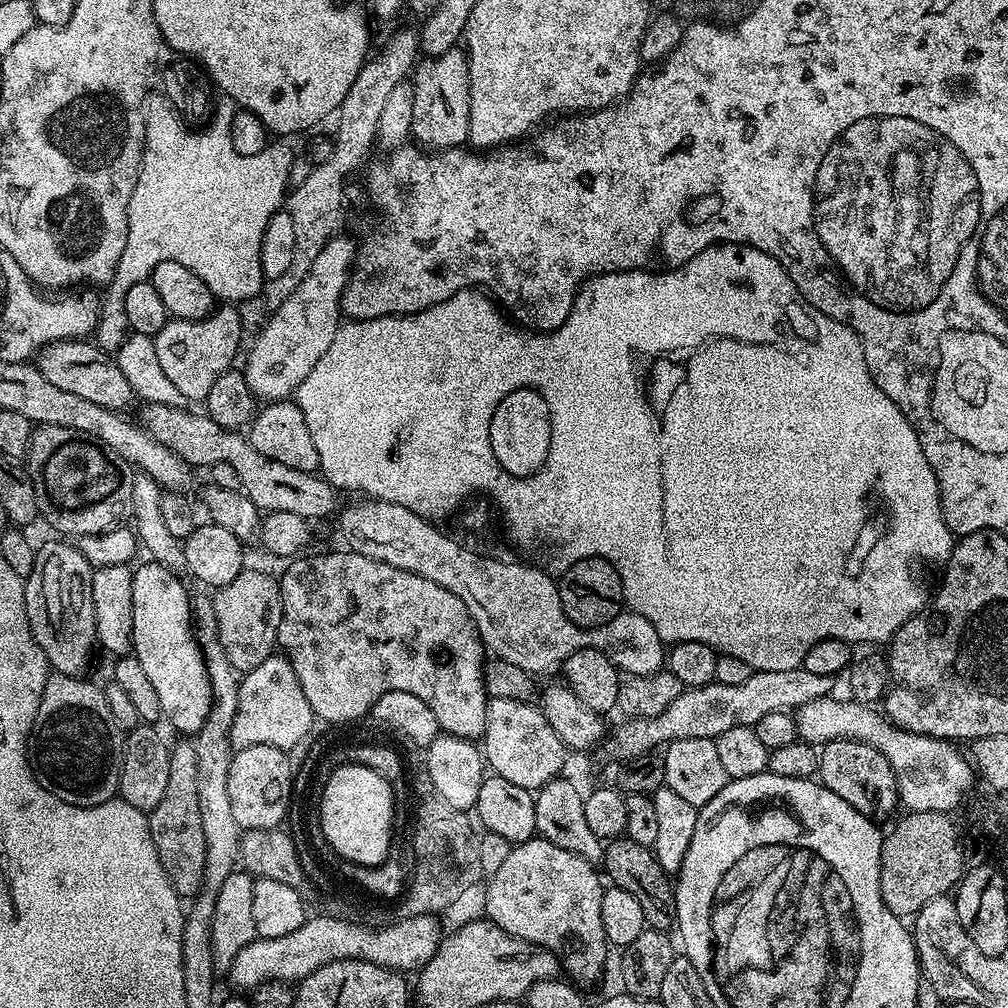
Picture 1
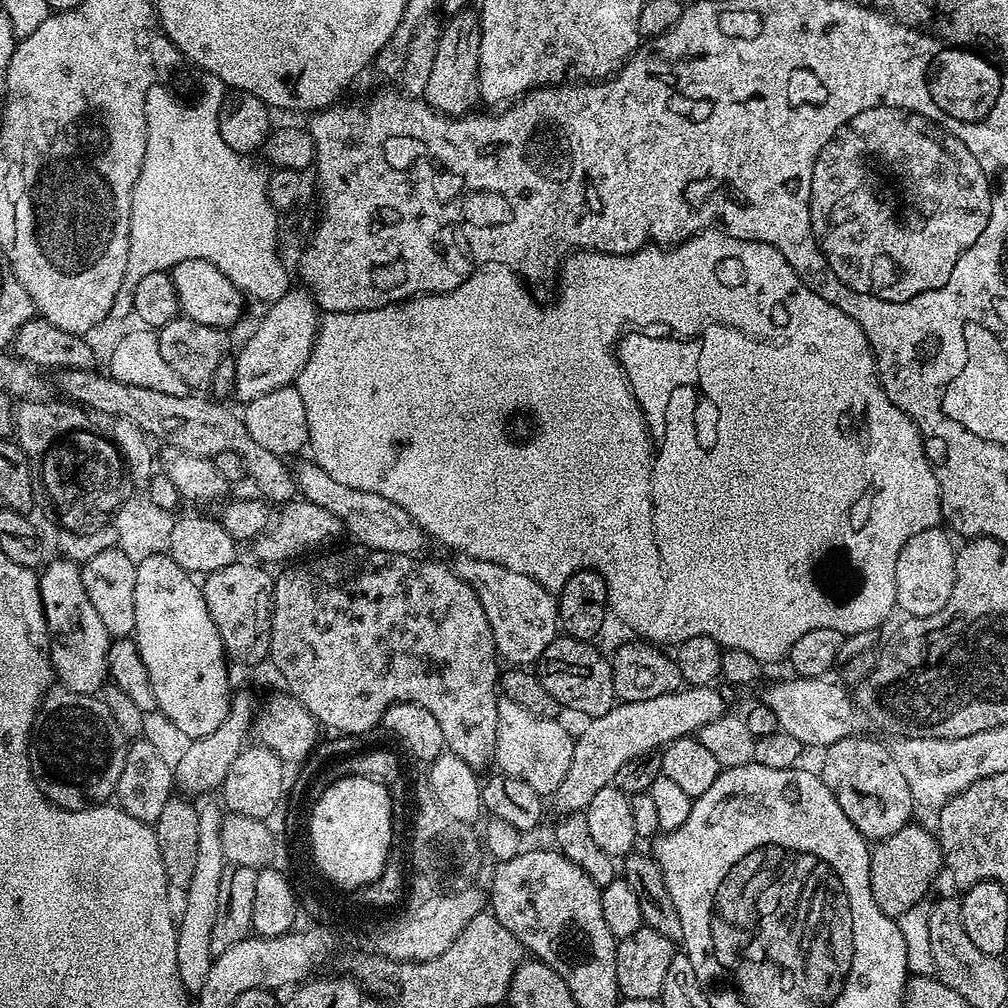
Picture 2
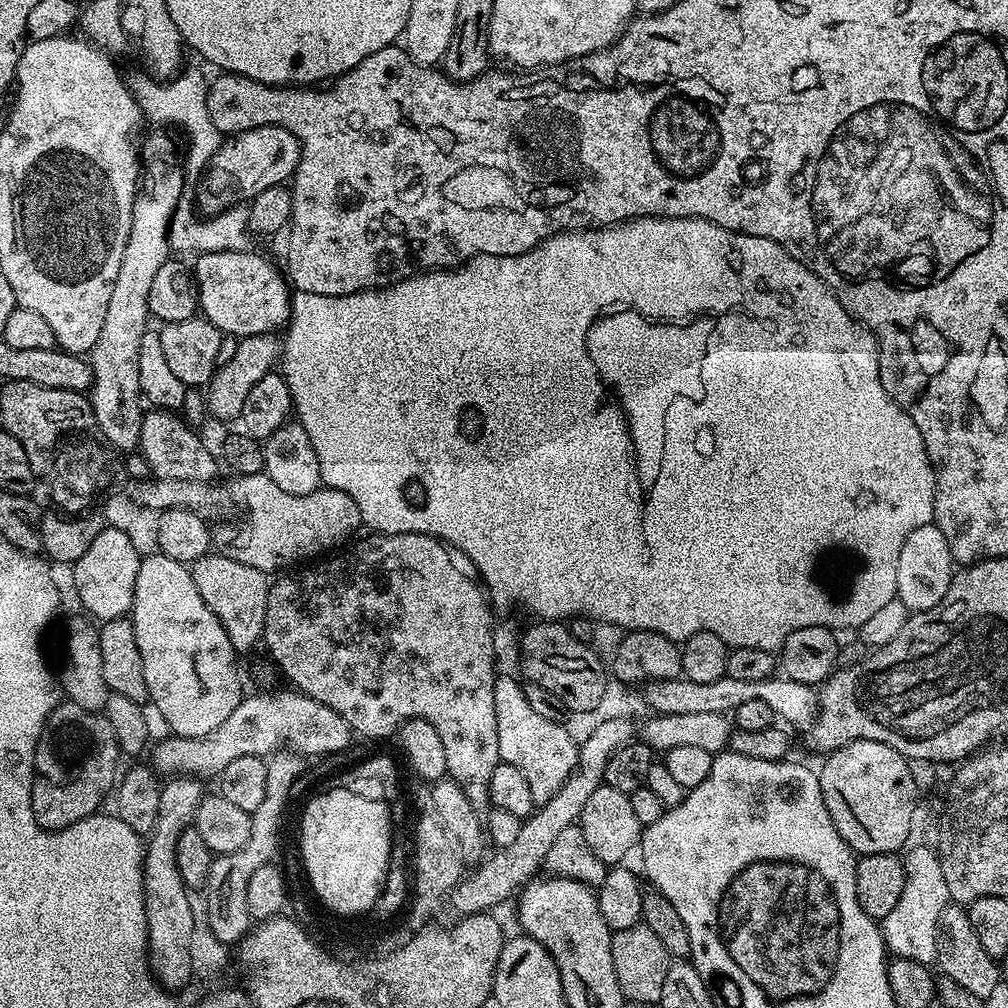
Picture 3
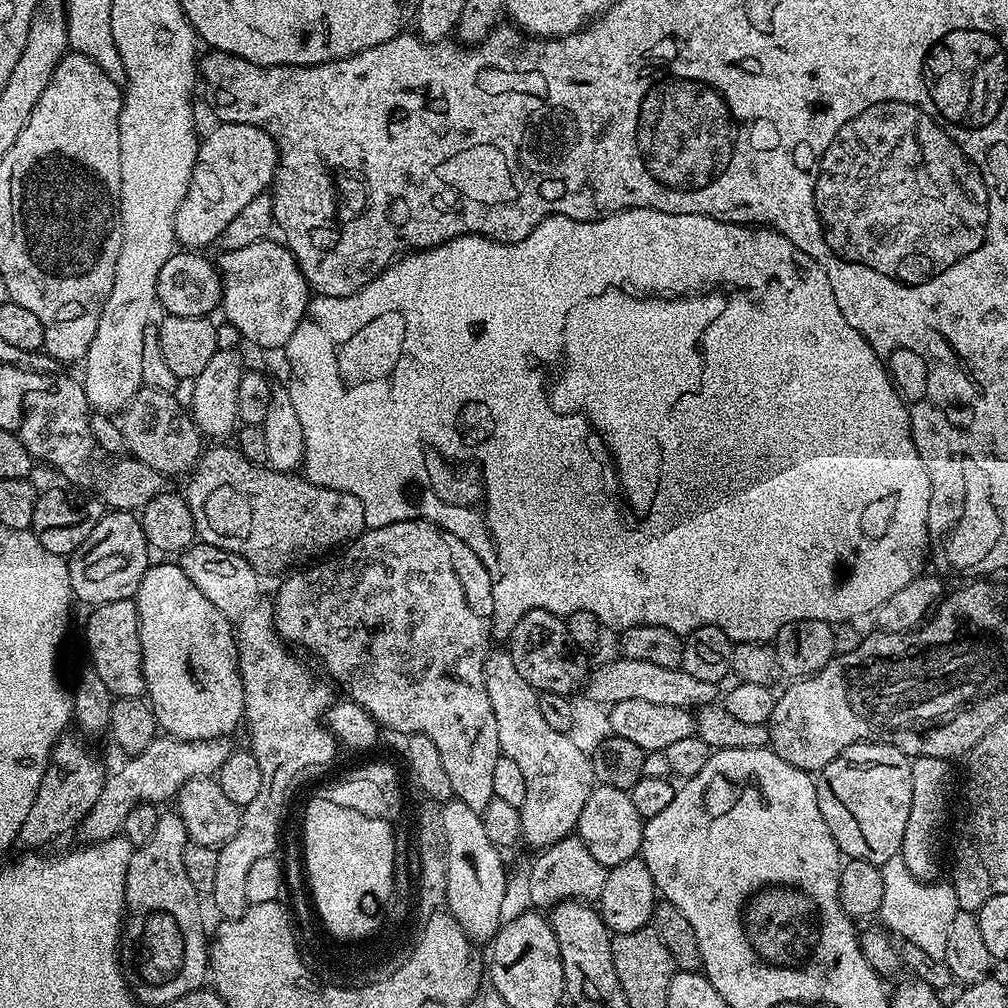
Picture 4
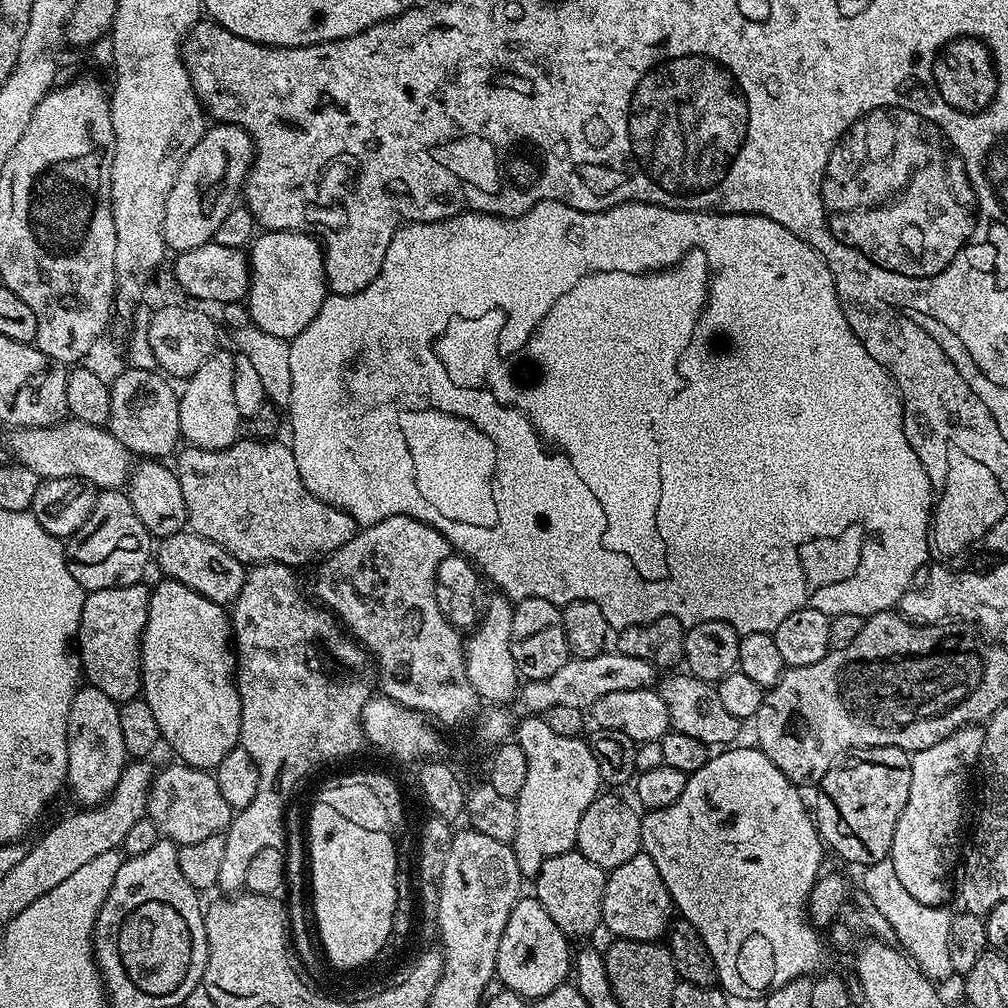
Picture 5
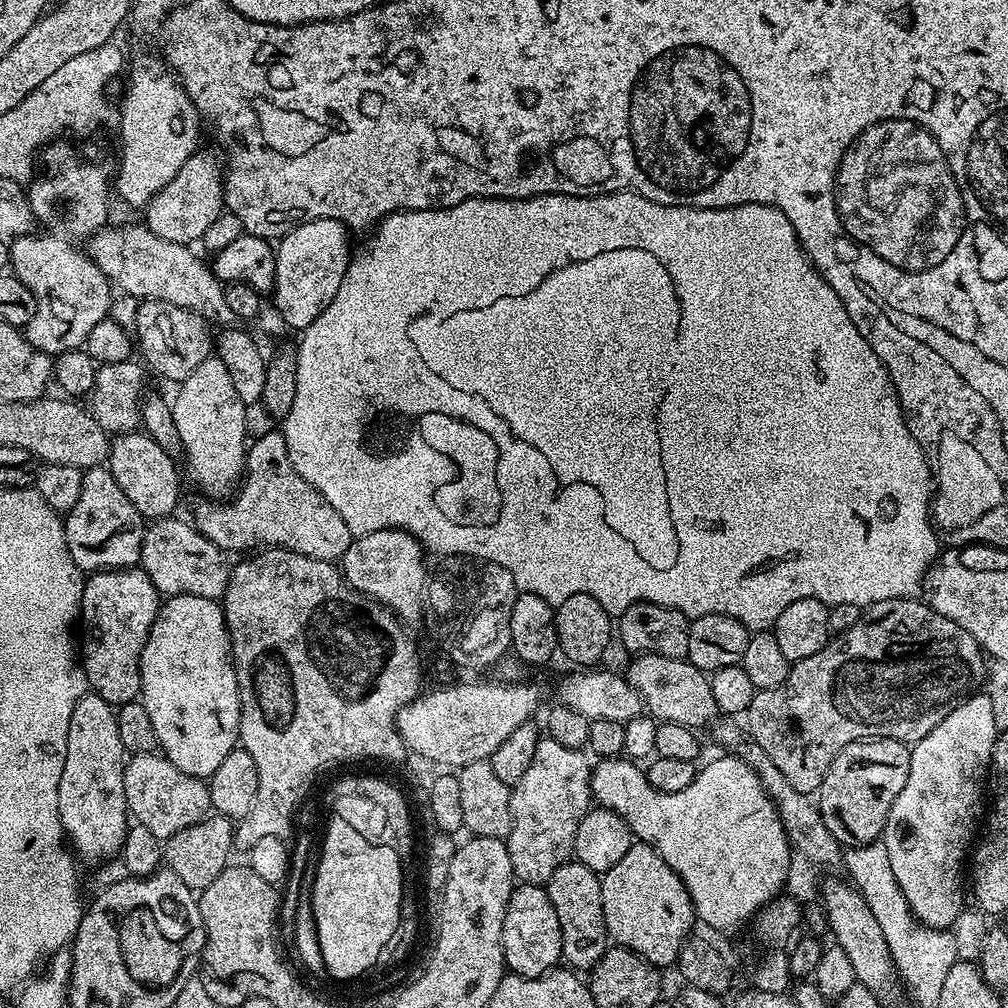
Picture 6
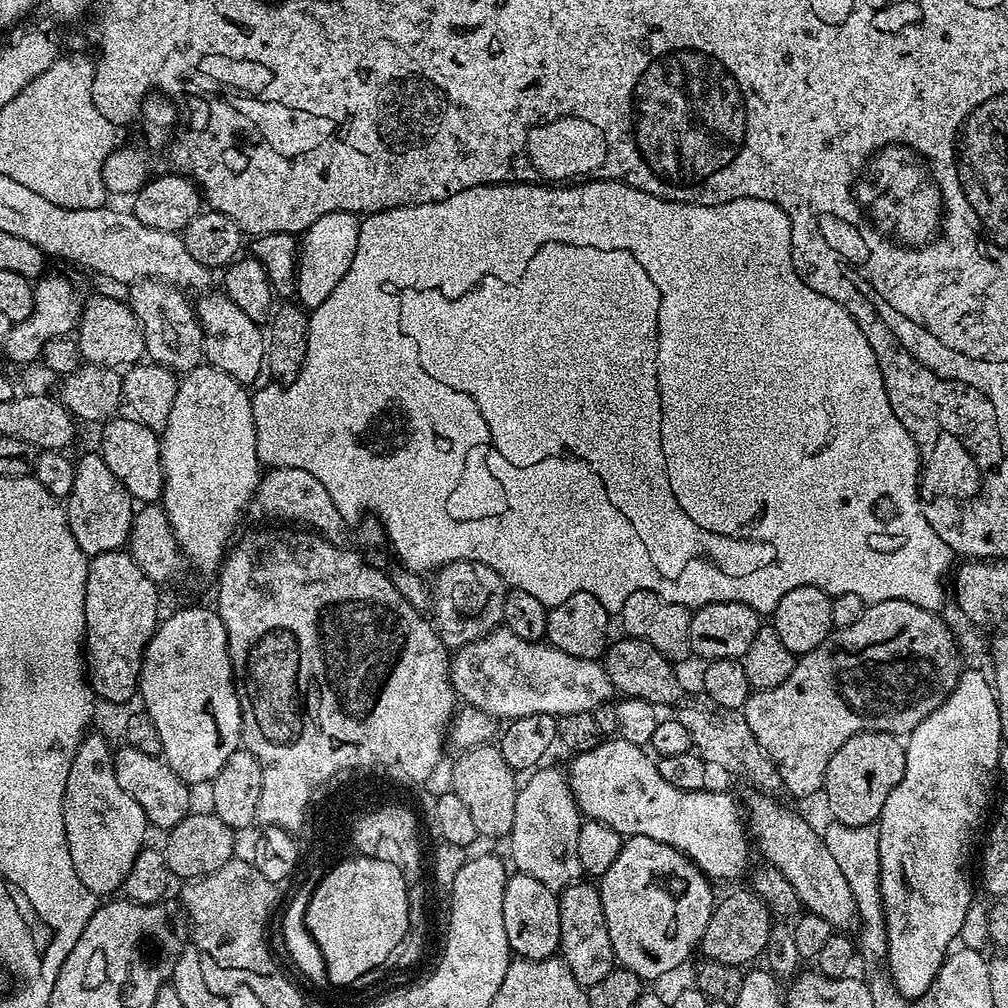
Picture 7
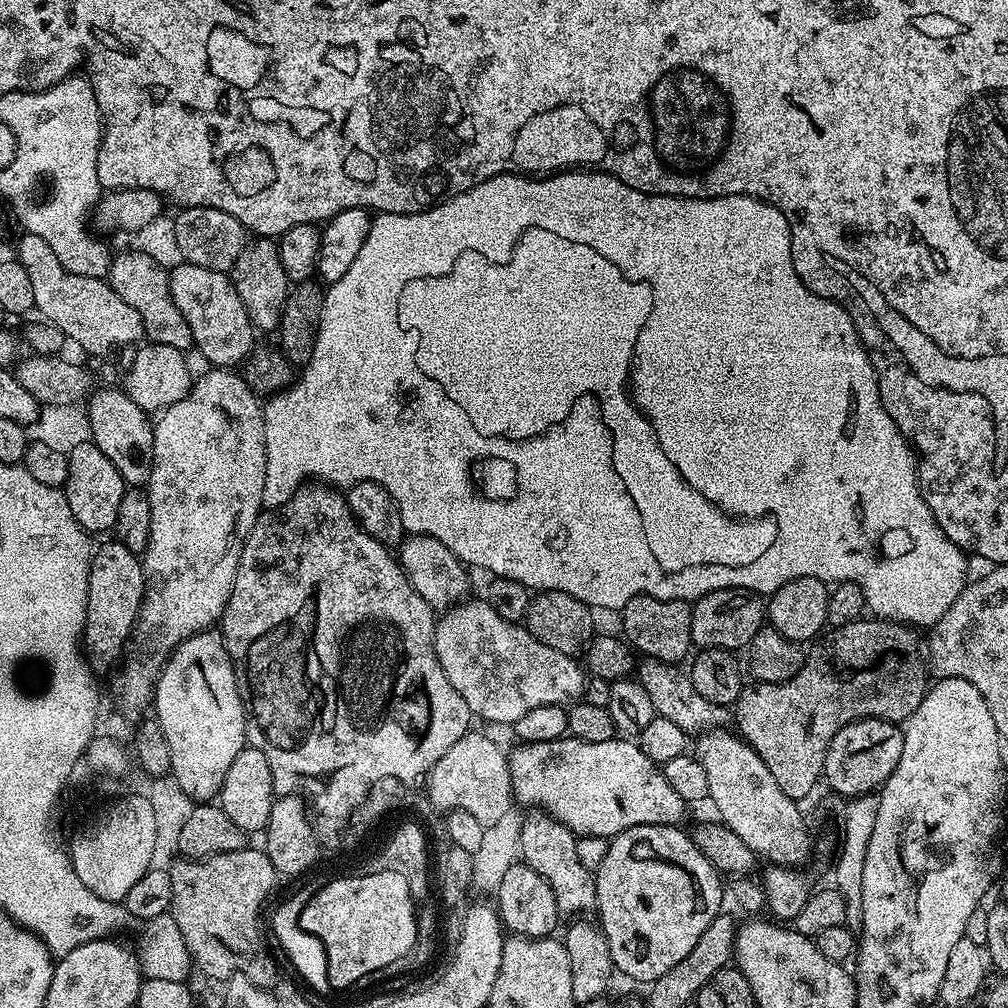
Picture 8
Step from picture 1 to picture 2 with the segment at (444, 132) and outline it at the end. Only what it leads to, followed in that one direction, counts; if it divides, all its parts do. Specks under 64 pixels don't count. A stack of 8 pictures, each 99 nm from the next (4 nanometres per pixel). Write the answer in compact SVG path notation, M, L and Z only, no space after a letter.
M465 10L463 12L454 12L447 17L448 25L445 23L440 30L440 37L436 40L436 53L434 54L434 66L430 69L430 80L426 82L426 90L423 94L423 99L435 112L441 112L444 116L457 116L469 115L477 107L480 100L480 79L478 78L478 54L480 53L480 18L475 11Z

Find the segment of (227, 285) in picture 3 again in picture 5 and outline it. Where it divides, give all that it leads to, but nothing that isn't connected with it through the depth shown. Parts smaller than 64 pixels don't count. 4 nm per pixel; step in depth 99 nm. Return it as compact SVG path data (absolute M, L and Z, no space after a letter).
M264 230L251 241L246 307L249 321L255 327L266 330L266 334L274 334L274 338L290 342L295 336L302 334L302 330L306 330L310 322L314 322L318 310L322 310L322 302L329 294L328 279L324 273L324 249L316 237L309 236L306 232Z

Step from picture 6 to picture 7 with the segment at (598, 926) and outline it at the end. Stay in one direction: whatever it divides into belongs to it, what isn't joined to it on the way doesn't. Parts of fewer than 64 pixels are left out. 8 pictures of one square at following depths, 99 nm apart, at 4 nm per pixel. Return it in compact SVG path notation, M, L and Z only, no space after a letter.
M577 882L559 893L560 902L560 947L559 955L564 965L574 974L583 988L590 989L602 978L612 973L616 955L610 942L610 930L606 926L606 914L602 910L600 889L595 883Z

